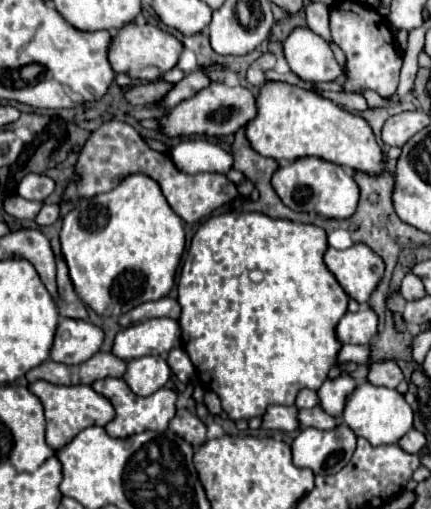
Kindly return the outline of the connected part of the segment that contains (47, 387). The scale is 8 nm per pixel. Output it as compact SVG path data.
M37 380L37 382L29 384L29 390L43 404L45 420L47 420L47 444L53 450L59 450L63 444L67 444L83 428L105 426L115 416L115 410L111 406L111 402L105 396L97 394L91 386L85 386L85 384L57 386L57 384L51 384L51 382L45 382L45 380Z

